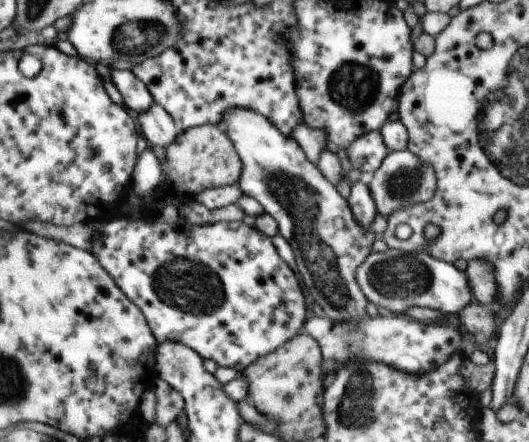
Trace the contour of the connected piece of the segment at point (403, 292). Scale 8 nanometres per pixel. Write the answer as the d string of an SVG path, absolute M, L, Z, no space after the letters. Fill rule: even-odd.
M388 248L373 252L357 268L357 284L369 302L403 314L411 306L427 307L444 314L459 314L465 306L475 302L466 272L453 264L429 256L425 250L405 252Z

